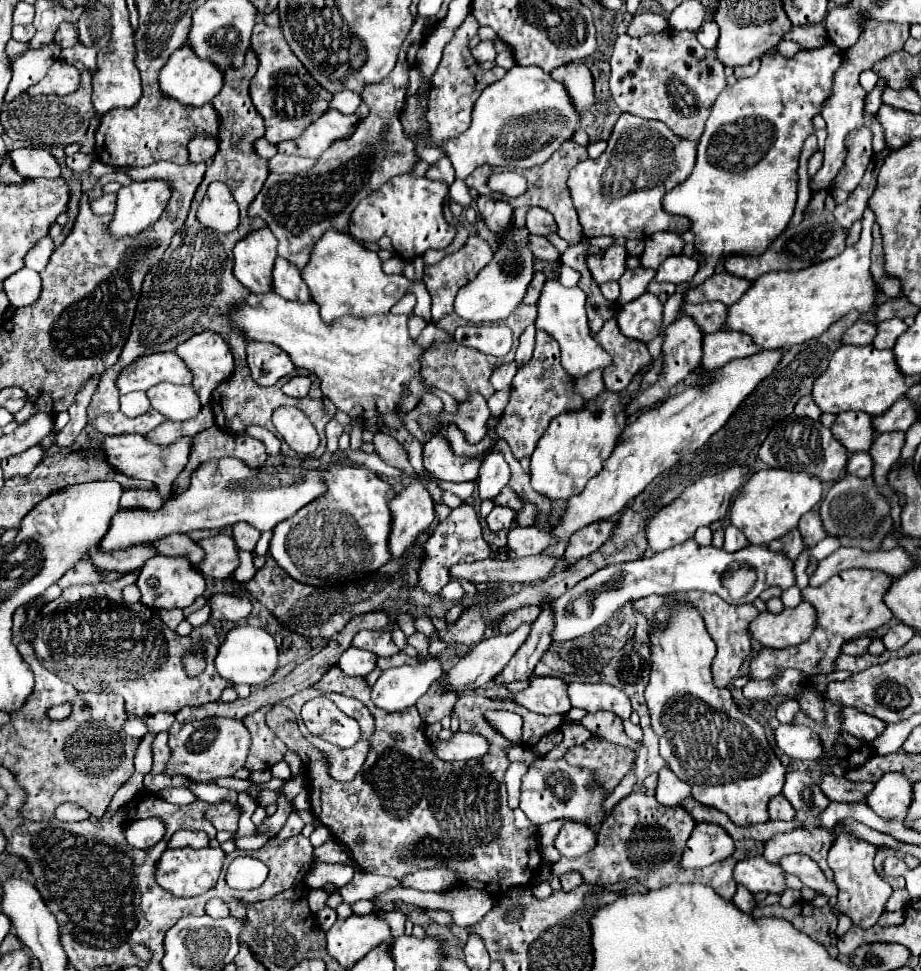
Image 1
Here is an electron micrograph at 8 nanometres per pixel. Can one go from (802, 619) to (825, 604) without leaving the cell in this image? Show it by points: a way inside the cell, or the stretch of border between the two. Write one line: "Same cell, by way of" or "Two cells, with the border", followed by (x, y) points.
Two cells, with the border (765, 648), (784, 649), (785, 647), (800, 645), (811, 637), (812, 632), (816, 629), (818, 619), (815, 607), (804, 600)

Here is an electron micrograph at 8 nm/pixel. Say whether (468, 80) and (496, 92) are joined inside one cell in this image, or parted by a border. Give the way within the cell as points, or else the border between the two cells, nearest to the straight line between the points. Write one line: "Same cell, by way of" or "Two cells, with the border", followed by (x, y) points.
Two cells, with the border (437, 145), (448, 138), (459, 136), (470, 127), (475, 101), (487, 85), (502, 79), (507, 74), (507, 70)

